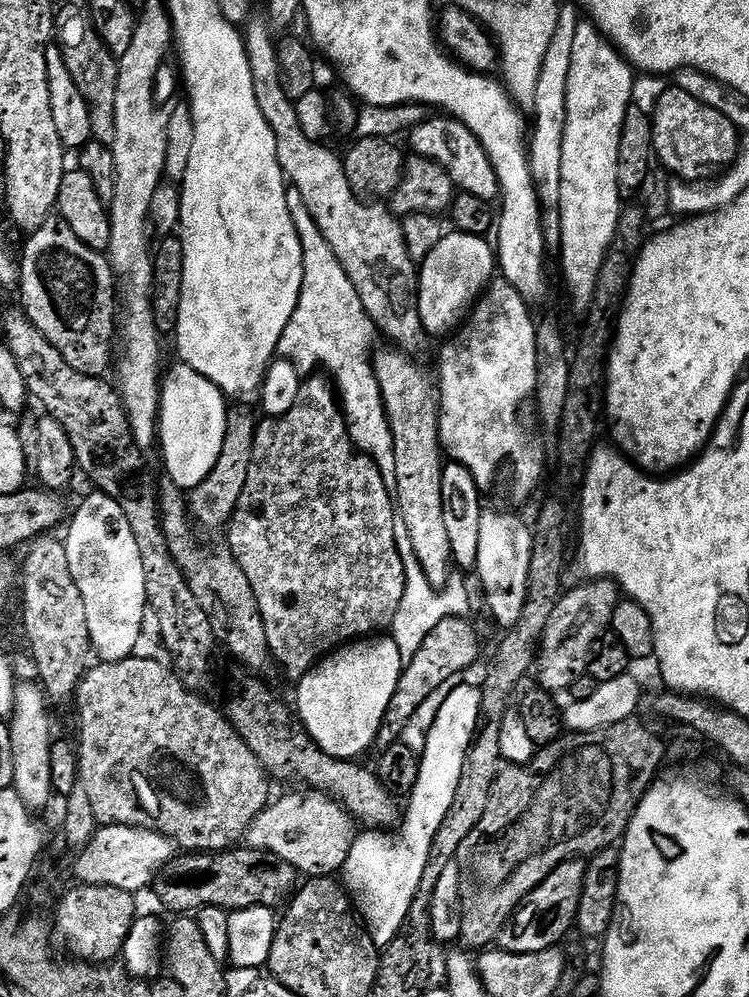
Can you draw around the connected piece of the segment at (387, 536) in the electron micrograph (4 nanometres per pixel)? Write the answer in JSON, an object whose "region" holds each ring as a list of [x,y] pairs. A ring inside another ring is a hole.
{"region":[[[320,374],[309,375],[301,383],[298,398],[285,416],[264,418],[257,423],[248,476],[254,476],[254,498],[266,500],[266,508],[262,508],[262,512],[246,512],[246,489],[242,490],[242,498],[232,515],[226,537],[253,587],[253,594],[257,596],[257,606],[267,635],[284,655],[284,664],[292,682],[300,681],[329,652],[357,638],[368,638],[387,629],[400,609],[406,590],[405,557],[400,556],[400,548],[396,545],[398,508],[393,493],[389,485],[388,488],[384,485],[378,469],[367,468],[352,453],[354,441],[350,425],[333,385],[329,384]],[[324,476],[332,478],[334,492],[338,492],[334,502],[340,512],[340,528],[334,528],[332,536],[326,536],[326,526],[316,526],[314,514],[310,514],[312,504],[306,502],[306,488],[310,490],[310,480],[320,480]],[[274,492],[284,496],[288,502],[278,500],[278,504],[274,504],[270,498]],[[360,552],[364,552],[364,564],[356,568],[356,564],[352,564],[352,556],[360,556]]]}

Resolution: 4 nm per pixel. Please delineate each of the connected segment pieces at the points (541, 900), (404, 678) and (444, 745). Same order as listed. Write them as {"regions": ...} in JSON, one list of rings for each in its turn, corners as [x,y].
{"regions":[[[[580,858],[565,860],[537,888],[528,893],[524,903],[516,909],[510,930],[501,932],[498,937],[499,947],[503,951],[522,954],[541,952],[547,948],[557,947],[561,943],[559,940],[568,931],[573,931],[580,909],[582,890],[588,877],[588,864],[582,861]]],[[[465,617],[443,619],[427,635],[420,648],[409,657],[404,672],[400,675],[398,689],[391,699],[390,719],[387,719],[376,735],[375,751],[381,753],[393,747],[407,729],[406,725],[418,708],[440,689],[452,676],[472,665],[480,654],[480,642],[475,638]]],[[[460,684],[449,692],[439,706],[428,732],[425,731],[417,774],[409,791],[410,800],[400,834],[392,835],[384,832],[388,830],[366,830],[359,833],[354,846],[351,847],[350,857],[341,869],[340,876],[345,891],[370,934],[371,940],[379,948],[387,947],[393,942],[399,935],[398,930],[404,922],[407,923],[411,915],[412,905],[427,875],[427,868],[434,854],[435,838],[454,802],[462,768],[467,760],[476,724],[478,724],[480,706],[481,689],[477,685]]]]}

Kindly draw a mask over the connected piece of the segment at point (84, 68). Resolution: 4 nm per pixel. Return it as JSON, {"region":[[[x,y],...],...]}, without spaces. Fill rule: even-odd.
{"region":[[[68,4],[57,11],[54,16],[54,36],[66,68],[74,78],[80,93],[86,98],[90,110],[90,126],[92,135],[99,143],[111,146],[114,142],[114,98],[118,94],[118,70],[120,65],[117,57],[112,55],[102,42],[98,30],[92,25],[92,17],[83,7]]]}

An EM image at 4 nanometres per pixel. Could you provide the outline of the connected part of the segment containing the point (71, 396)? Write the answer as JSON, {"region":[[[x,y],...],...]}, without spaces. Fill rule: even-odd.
{"region":[[[15,307],[4,314],[4,338],[14,354],[16,365],[22,370],[27,391],[40,399],[47,413],[65,428],[74,450],[77,469],[86,474],[95,489],[111,496],[117,495],[119,471],[113,465],[110,467],[98,460],[120,436],[129,433],[129,418],[121,395],[107,384],[107,379],[74,370],[63,354],[34,327],[23,307]]]}

